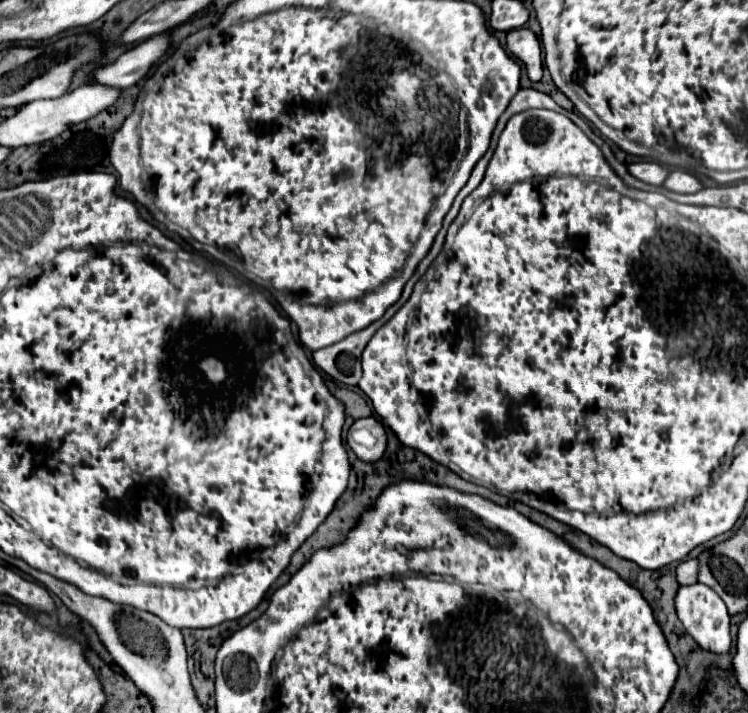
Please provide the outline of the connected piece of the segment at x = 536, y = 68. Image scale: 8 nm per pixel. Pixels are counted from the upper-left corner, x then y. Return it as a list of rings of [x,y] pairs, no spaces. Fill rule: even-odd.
[[[530,28],[510,30],[506,36],[506,48],[526,66],[530,82],[542,78],[542,50],[536,34]]]

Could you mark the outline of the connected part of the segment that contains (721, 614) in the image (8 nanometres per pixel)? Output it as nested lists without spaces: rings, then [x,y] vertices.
[[[692,584],[692,586],[680,586],[674,598],[674,608],[678,614],[678,620],[684,624],[686,632],[704,648],[714,654],[726,654],[730,650],[730,614],[726,610],[726,604],[716,596],[716,592],[704,584]]]

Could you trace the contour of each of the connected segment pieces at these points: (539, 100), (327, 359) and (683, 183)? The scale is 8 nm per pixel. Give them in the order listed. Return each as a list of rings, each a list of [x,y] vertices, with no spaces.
[[[522,88],[510,102],[510,106],[506,108],[506,112],[500,116],[498,120],[498,126],[496,130],[504,130],[506,122],[518,114],[518,112],[524,112],[524,110],[530,110],[530,108],[548,108],[548,110],[554,110],[554,112],[564,112],[564,108],[560,108],[548,94],[542,94],[538,90],[532,90],[532,88]]]
[[[442,228],[440,230],[440,234],[438,234],[438,238],[436,238],[436,242],[434,242],[434,246],[432,246],[432,250],[430,250],[430,254],[420,262],[420,266],[418,266],[418,270],[416,270],[416,274],[414,274],[414,278],[406,284],[406,288],[404,288],[404,292],[402,292],[402,296],[400,296],[400,300],[392,306],[392,308],[388,308],[388,312],[380,318],[380,320],[376,320],[374,324],[370,324],[368,328],[364,328],[364,330],[360,330],[360,332],[354,332],[354,334],[350,334],[346,340],[340,340],[338,344],[332,344],[330,348],[320,348],[320,350],[316,350],[314,354],[312,354],[312,358],[314,358],[314,364],[318,366],[318,368],[322,368],[328,376],[332,376],[334,380],[338,380],[338,382],[342,382],[342,384],[348,384],[348,386],[356,386],[358,384],[358,380],[360,380],[360,376],[362,376],[362,368],[360,368],[360,354],[362,354],[362,350],[366,348],[366,344],[368,344],[368,340],[374,336],[374,332],[378,330],[378,328],[382,328],[388,320],[390,320],[390,316],[392,314],[396,314],[396,310],[400,310],[402,306],[404,306],[404,302],[410,298],[410,294],[412,294],[412,288],[414,288],[414,284],[426,274],[426,270],[428,270],[428,266],[434,262],[434,258],[438,256],[438,252],[442,250],[442,244],[444,244],[444,236],[446,236],[446,230]]]
[[[672,170],[662,186],[666,190],[678,192],[678,194],[694,194],[694,192],[702,190],[700,180],[688,172],[684,172],[684,170]]]

